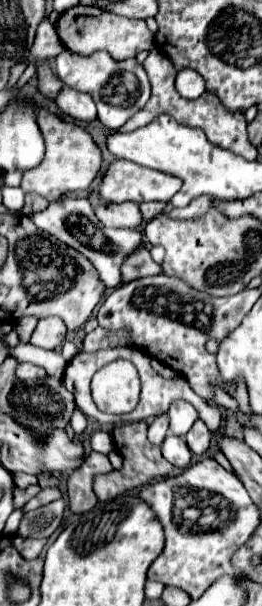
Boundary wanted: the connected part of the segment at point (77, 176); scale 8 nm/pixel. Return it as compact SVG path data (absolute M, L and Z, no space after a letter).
M47 109L37 111L37 125L45 139L45 157L35 169L23 171L21 189L25 193L37 193L49 203L57 201L63 193L87 189L101 169L101 149L95 145L91 135L79 125L63 121Z

